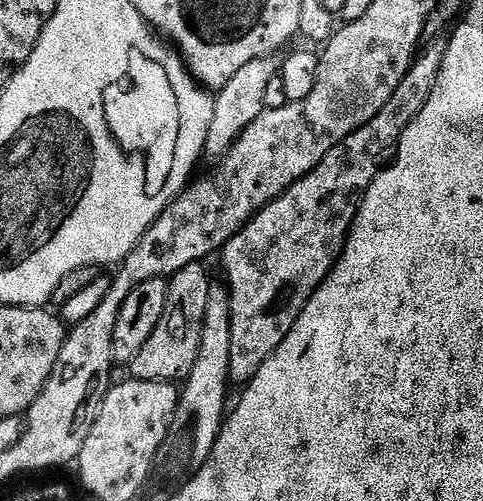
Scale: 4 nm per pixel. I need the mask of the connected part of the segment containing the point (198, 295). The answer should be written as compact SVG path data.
M205 263L184 266L168 283L168 306L164 306L164 318L160 318L160 326L152 330L152 338L144 342L140 354L128 366L128 372L136 380L164 380L182 382L192 370L196 362L196 354L200 350L200 334L204 326L204 310L208 306L208 294L212 277L206 273Z

